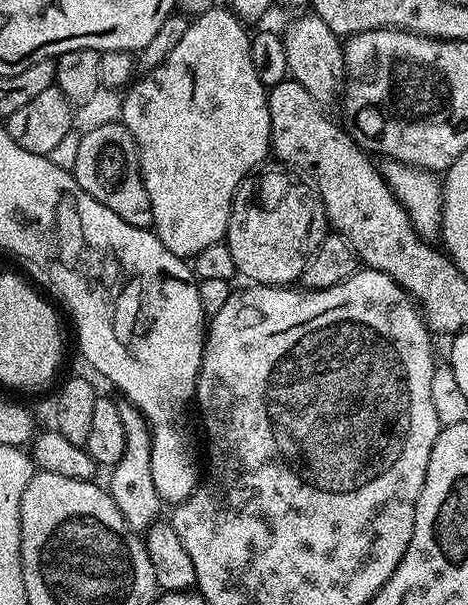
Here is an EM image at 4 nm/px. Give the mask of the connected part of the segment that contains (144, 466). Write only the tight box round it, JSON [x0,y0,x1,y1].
[107,401,163,532]

